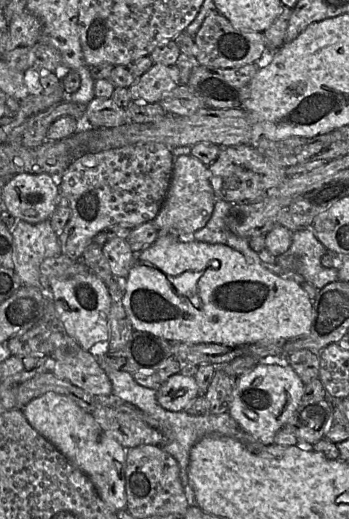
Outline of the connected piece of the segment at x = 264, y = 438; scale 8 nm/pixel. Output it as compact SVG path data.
M258 362L250 371L237 377L228 413L239 427L263 445L274 444L274 438L288 422L304 397L305 384L289 365Z

